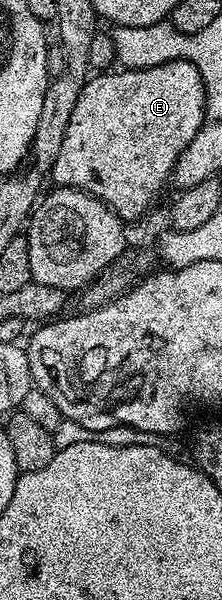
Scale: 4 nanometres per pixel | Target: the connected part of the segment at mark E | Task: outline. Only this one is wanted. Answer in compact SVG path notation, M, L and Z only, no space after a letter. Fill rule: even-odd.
M181 59L145 71L115 70L109 75L93 74L82 93L78 93L78 102L74 105L66 137L62 137L62 149L58 149L50 179L55 186L73 187L101 199L119 219L131 221L142 218L151 209L164 182L173 178L182 149L194 141L204 126L204 82L195 65Z

